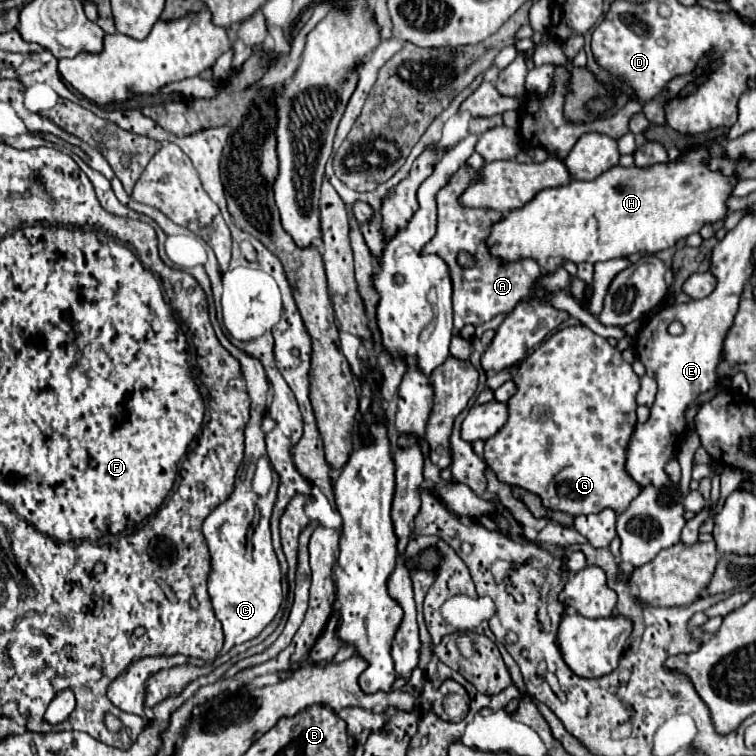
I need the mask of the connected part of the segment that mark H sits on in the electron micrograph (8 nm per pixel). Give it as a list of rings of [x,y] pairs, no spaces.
[[[699,147],[685,153],[683,159],[669,161],[665,165],[653,165],[649,169],[627,169],[617,165],[593,181],[571,181],[555,189],[543,189],[523,207],[503,213],[503,219],[489,227],[485,245],[489,253],[499,257],[503,263],[533,259],[545,273],[555,273],[565,261],[597,263],[615,257],[653,255],[673,247],[679,239],[697,233],[705,223],[715,223],[727,215],[725,197],[731,195],[735,179],[725,179],[721,173],[709,171],[703,165],[705,157],[707,149]]]

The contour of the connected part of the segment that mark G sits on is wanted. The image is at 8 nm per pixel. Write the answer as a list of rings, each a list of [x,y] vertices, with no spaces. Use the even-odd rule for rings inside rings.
[[[585,325],[565,327],[543,341],[519,365],[513,383],[517,391],[507,401],[509,419],[497,435],[485,441],[487,467],[495,471],[501,483],[535,493],[547,509],[571,515],[613,509],[621,515],[641,489],[629,473],[625,473],[625,445],[637,423],[635,395],[639,391],[639,377],[623,359],[621,351],[611,347],[607,339],[595,335]]]

